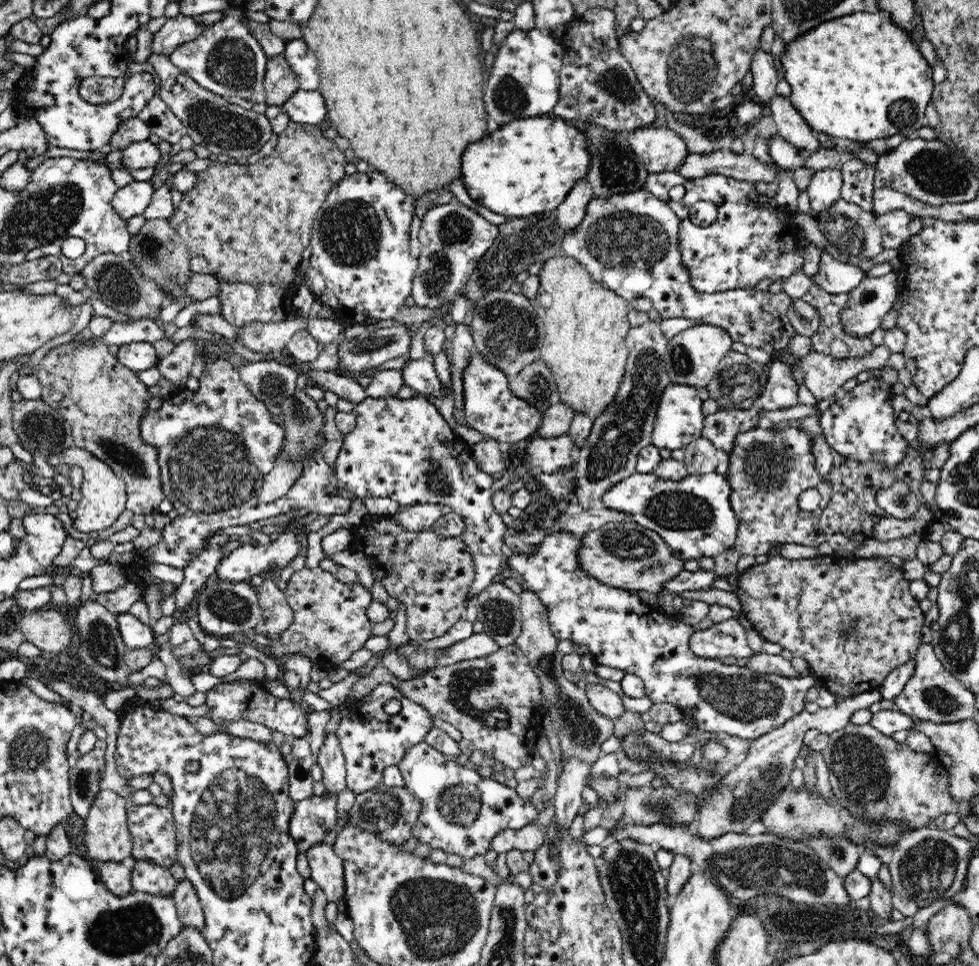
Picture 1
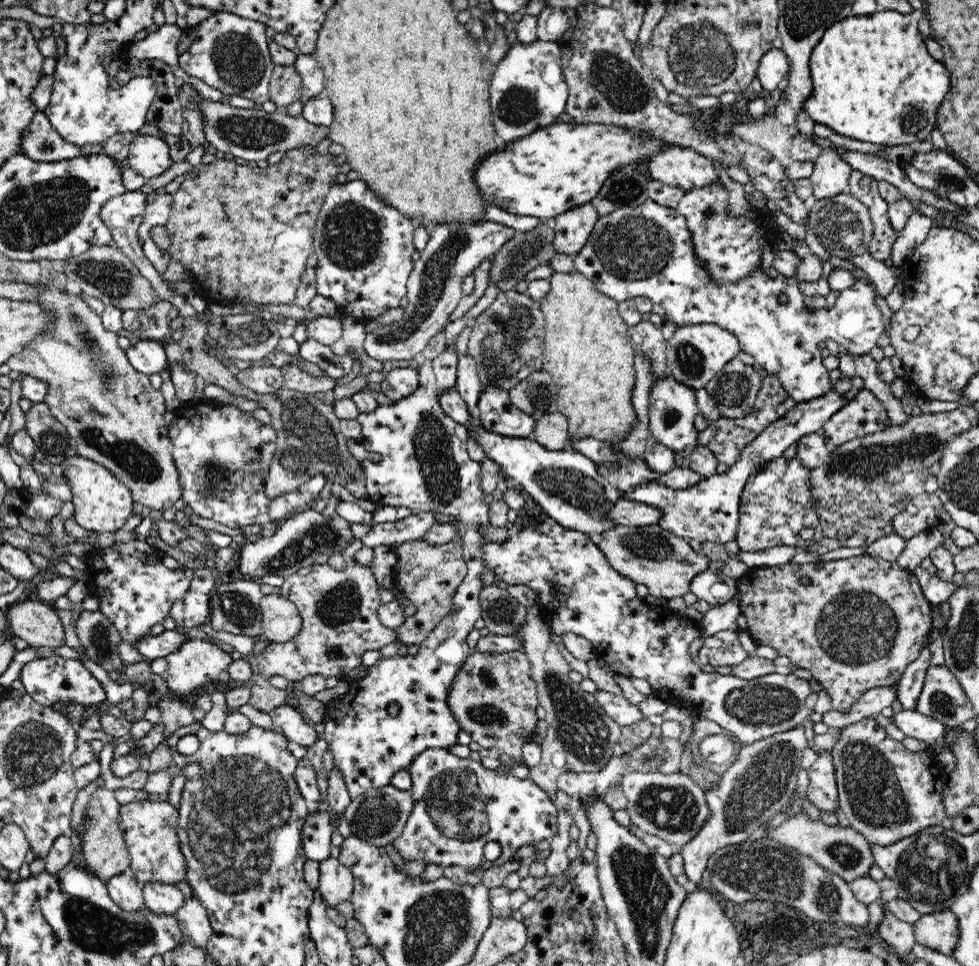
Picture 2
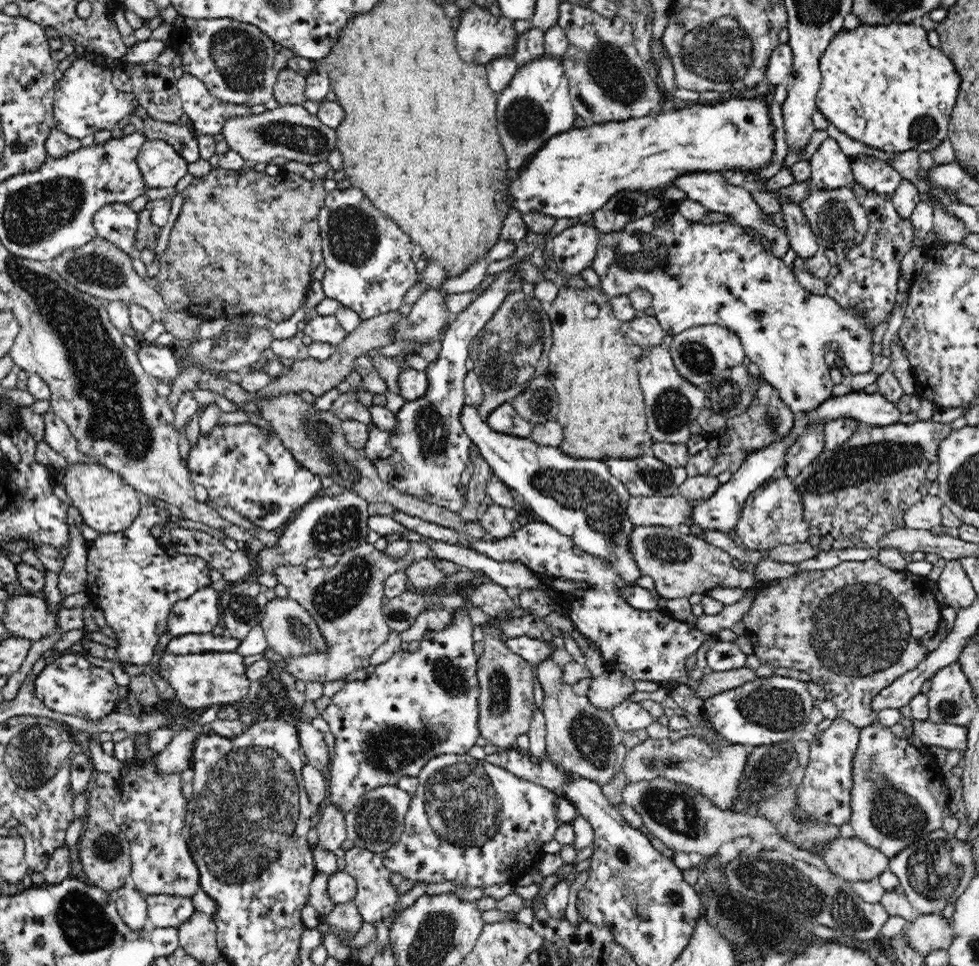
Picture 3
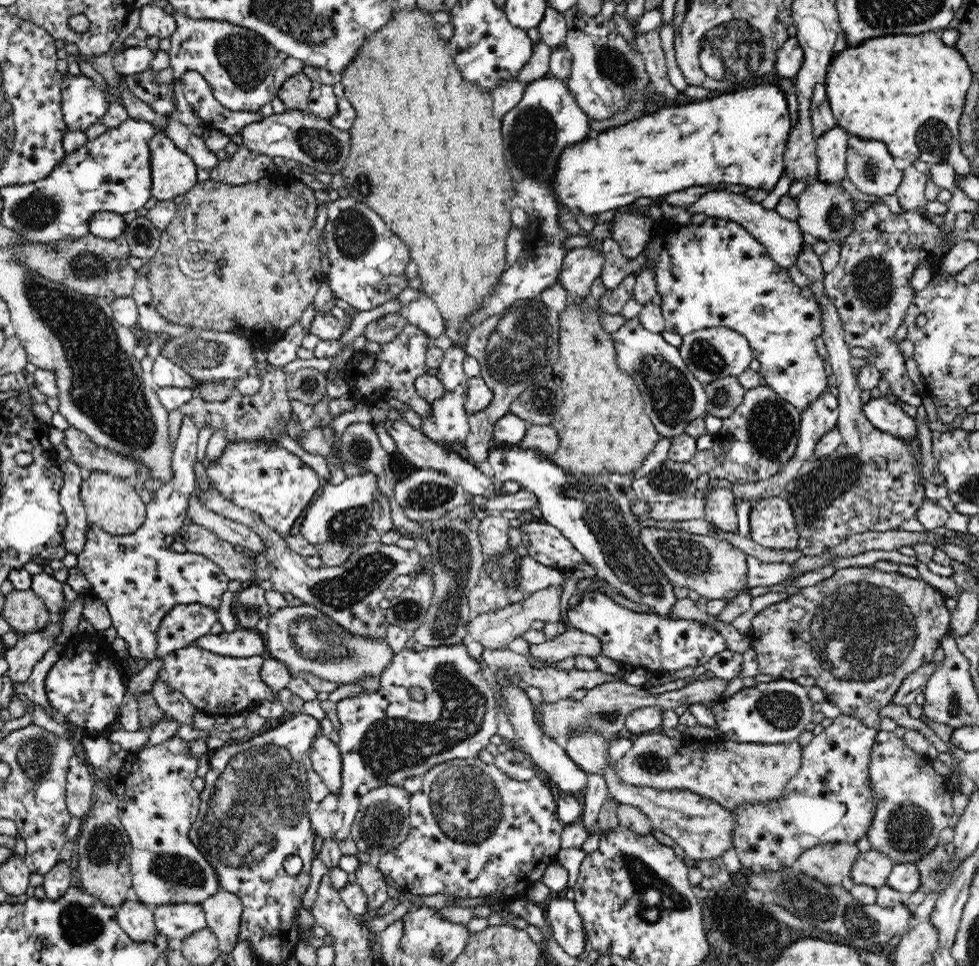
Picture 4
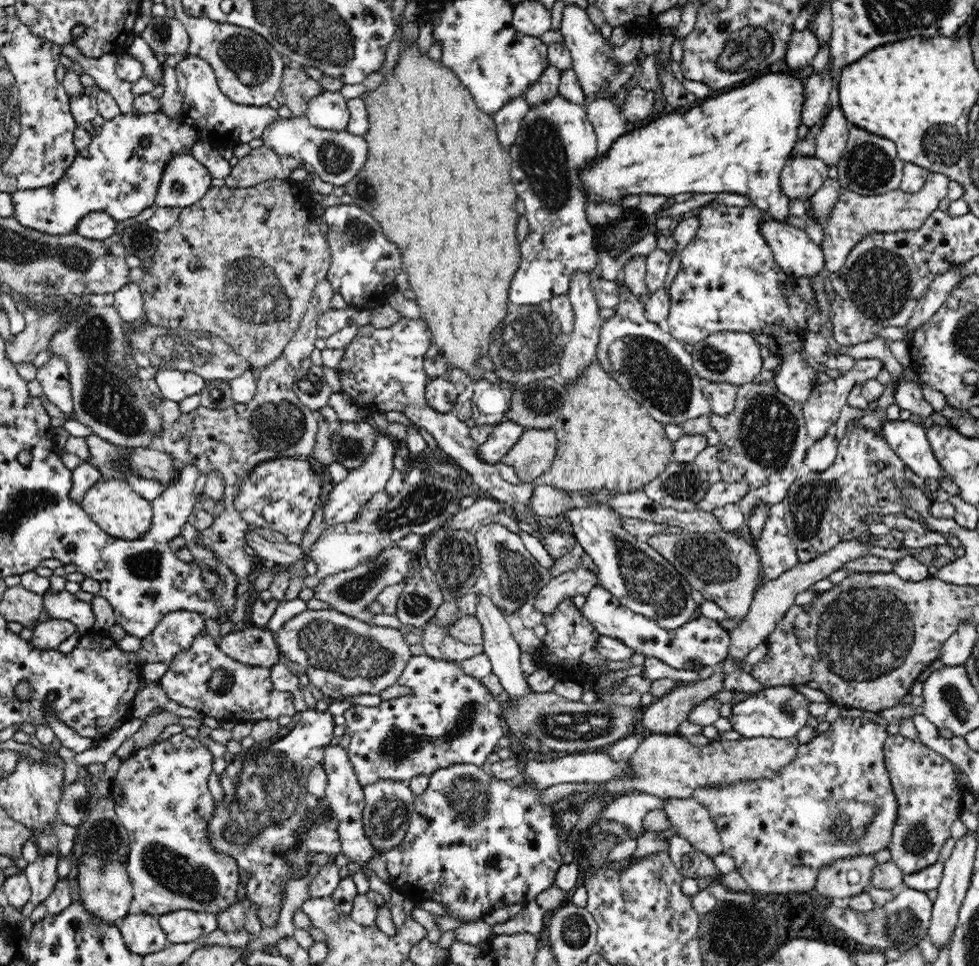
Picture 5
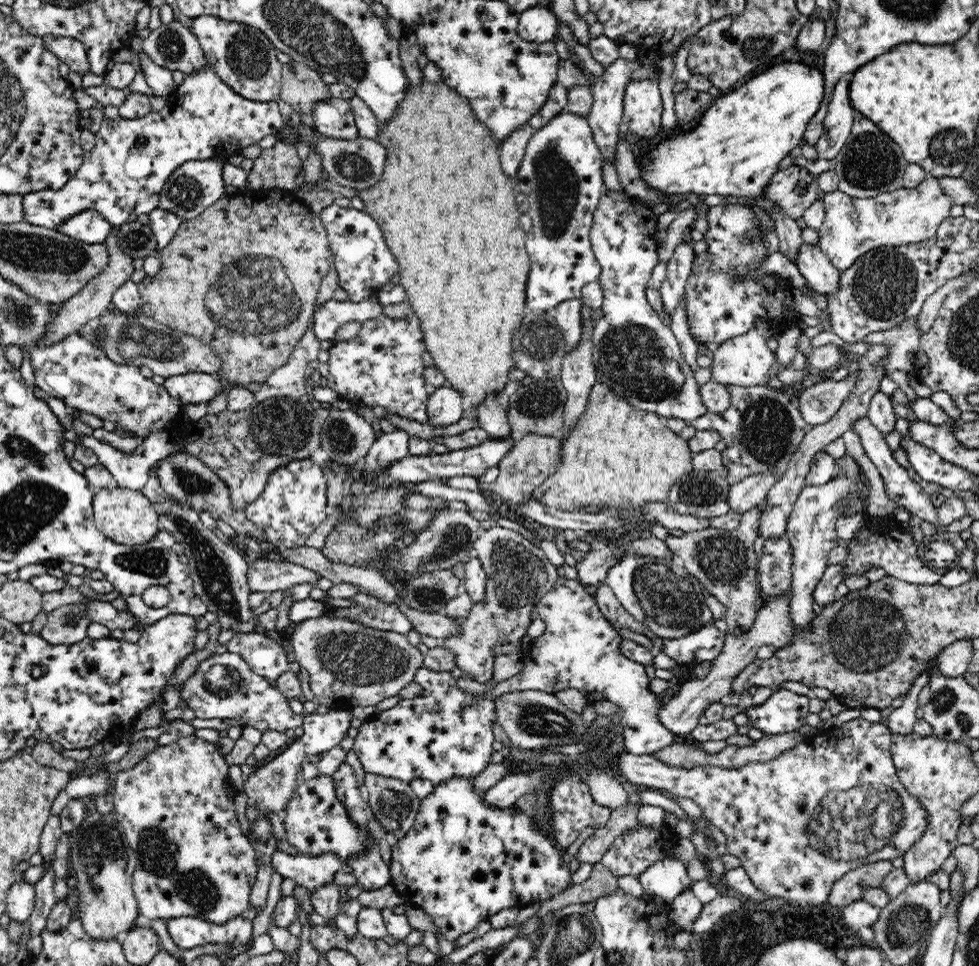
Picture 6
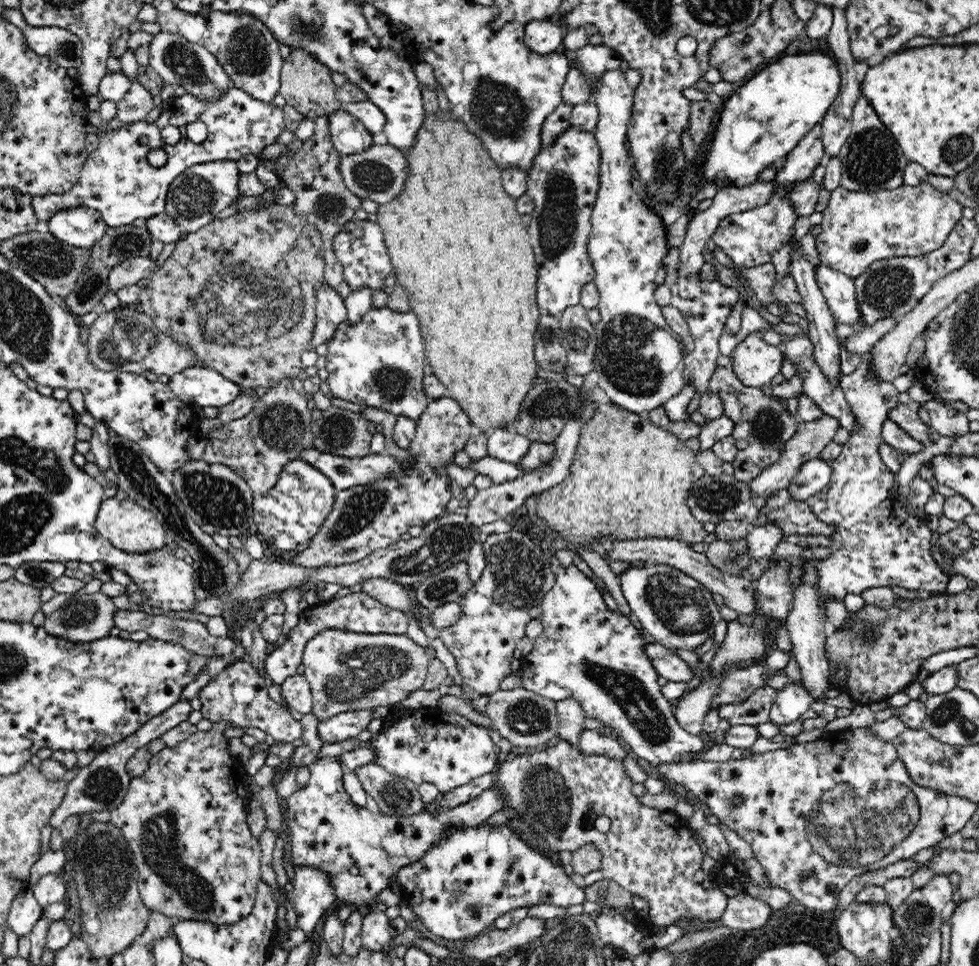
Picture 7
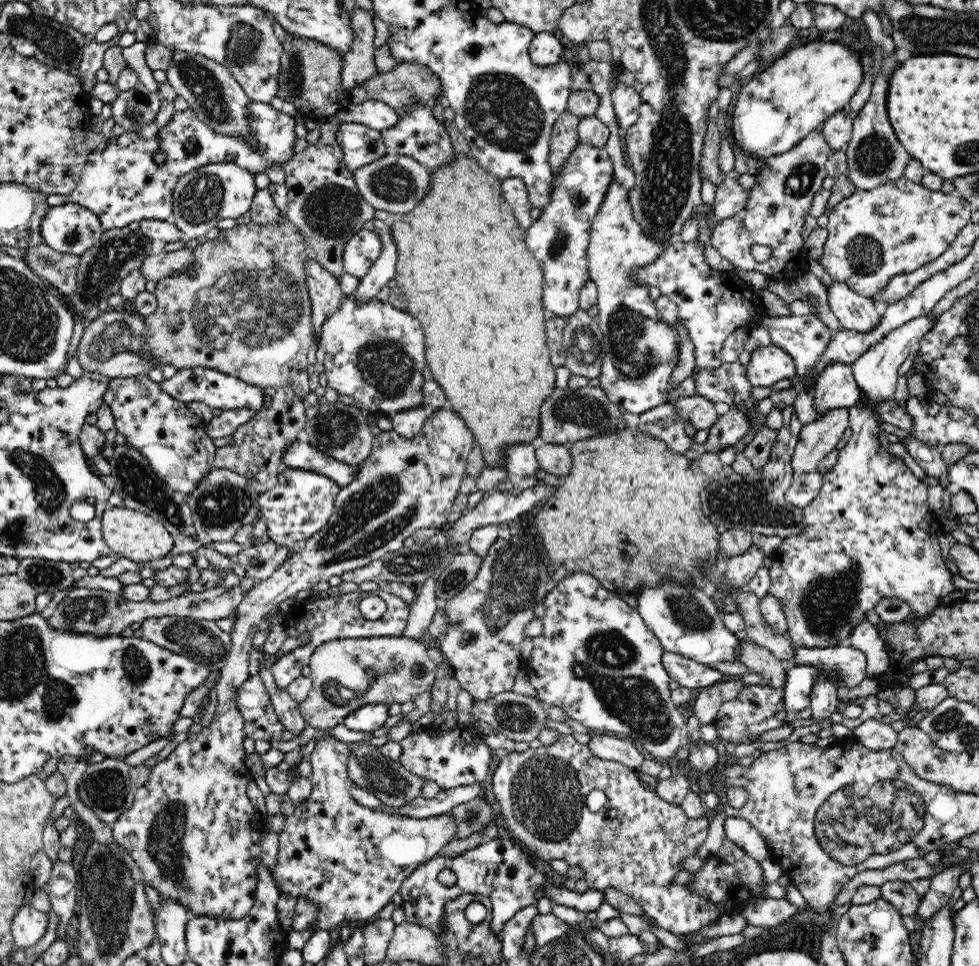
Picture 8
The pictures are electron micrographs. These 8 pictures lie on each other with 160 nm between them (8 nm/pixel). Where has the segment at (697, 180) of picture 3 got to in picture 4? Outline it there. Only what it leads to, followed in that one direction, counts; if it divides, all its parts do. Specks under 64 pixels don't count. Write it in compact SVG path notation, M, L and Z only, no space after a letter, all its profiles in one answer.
M723 189L712 190L704 194L697 202L694 202L688 212L692 215L702 213L709 217L725 218L737 222L766 247L767 253L776 264L785 269L796 265L795 262L803 249L803 244L810 241L810 238L806 237L804 232L800 230L797 221L782 218L774 210L766 210L761 203L751 202L750 198L747 198L744 193L734 194L734 192L726 192Z

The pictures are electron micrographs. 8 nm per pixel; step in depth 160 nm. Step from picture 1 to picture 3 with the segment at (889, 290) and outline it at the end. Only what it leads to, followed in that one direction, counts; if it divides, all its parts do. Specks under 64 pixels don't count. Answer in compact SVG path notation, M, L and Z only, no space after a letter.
M668 205L628 222L623 229L599 233L591 269L600 277L600 289L609 298L629 295L637 289L651 293L655 317L672 337L693 326L718 325L733 330L740 338L745 356L758 365L766 383L778 389L782 400L795 412L814 410L831 397L833 383L830 367L824 361L826 344L834 342L842 349L845 366L852 374L873 368L872 332L868 319L856 309L840 306L833 298L816 295L804 289L793 271L781 258L767 254L762 243L753 239L732 222L705 225L682 216L678 208Z

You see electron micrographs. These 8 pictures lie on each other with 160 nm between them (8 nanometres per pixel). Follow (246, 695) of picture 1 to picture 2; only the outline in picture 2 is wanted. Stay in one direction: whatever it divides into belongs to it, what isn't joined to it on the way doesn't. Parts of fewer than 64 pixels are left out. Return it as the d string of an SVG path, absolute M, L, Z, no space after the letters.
M282 703L269 712L273 726L290 741L292 746L312 746L318 736L297 708Z

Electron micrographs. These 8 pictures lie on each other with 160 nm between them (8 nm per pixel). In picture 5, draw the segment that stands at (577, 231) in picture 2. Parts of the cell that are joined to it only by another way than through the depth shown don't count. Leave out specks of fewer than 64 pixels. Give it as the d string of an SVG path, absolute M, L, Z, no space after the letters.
M574 271L569 284L567 295L573 306L575 321L571 332L572 340L565 346L563 359L560 363L559 373L564 379L563 386L575 381L584 369L591 366L593 358L597 355L601 327L604 325L605 320L600 317L600 308L594 298L592 285L590 285L591 278L590 273L586 273L586 271Z

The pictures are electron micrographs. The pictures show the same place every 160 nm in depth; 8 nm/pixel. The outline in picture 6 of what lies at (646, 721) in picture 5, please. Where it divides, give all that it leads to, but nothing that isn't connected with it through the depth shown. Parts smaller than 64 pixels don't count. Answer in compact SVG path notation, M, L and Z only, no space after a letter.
M791 590L782 596L763 598L760 608L754 620L754 626L744 634L725 633L725 645L722 652L712 661L710 673L705 678L696 680L688 678L680 681L676 687L662 702L658 711L658 720L670 732L687 739L689 732L692 732L699 725L702 714L713 702L718 702L730 694L734 680L743 672L744 668L751 666L757 657L757 650L764 645L775 646L776 648L787 647L793 639L794 625L790 617Z

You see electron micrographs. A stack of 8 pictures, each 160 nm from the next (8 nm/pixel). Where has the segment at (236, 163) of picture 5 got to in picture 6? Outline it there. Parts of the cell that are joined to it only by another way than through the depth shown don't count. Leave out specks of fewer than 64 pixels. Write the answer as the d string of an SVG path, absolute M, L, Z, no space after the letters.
M278 141L272 148L262 149L247 171L244 190L259 191L278 187L297 190L296 177L302 162L294 145Z

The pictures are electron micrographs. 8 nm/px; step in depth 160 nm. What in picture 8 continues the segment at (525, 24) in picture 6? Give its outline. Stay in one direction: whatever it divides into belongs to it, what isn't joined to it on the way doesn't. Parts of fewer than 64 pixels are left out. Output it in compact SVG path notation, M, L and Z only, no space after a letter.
M539 32L535 33L529 44L531 62L537 66L554 66L554 63L562 61L565 41L558 33Z

